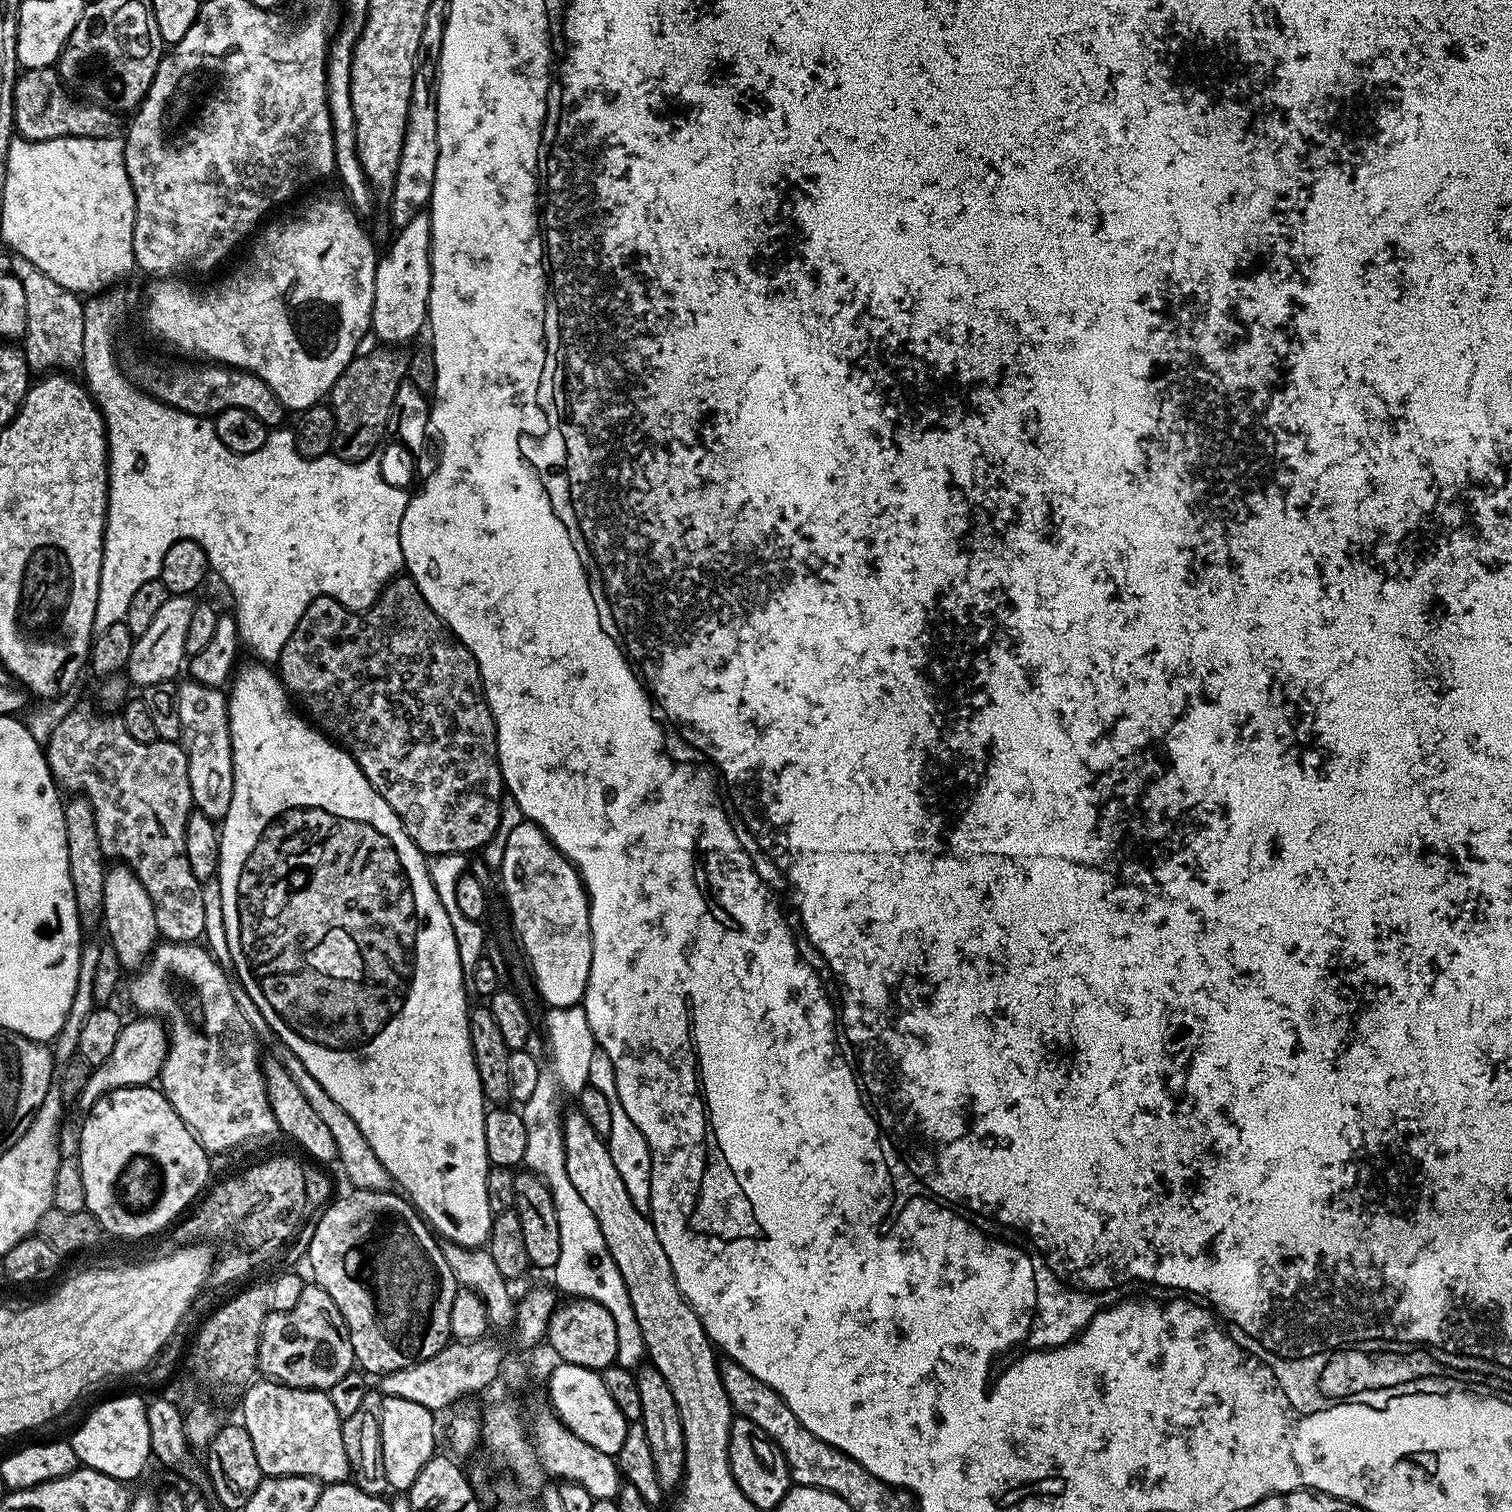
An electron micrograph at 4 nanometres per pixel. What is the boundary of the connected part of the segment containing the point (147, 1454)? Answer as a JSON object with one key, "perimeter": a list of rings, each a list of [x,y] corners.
{"perimeter":[[[134,1394],[112,1398],[98,1405],[70,1438],[77,1461],[108,1477],[129,1482],[140,1475],[152,1458],[150,1426],[146,1419],[147,1403]]]}

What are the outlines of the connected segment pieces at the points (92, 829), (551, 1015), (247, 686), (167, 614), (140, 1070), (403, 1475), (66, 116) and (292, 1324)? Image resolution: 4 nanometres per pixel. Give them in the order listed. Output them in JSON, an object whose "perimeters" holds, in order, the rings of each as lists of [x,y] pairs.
{"perimeters":[[[[76,794],[64,805],[66,822],[66,858],[70,862],[70,882],[74,890],[74,902],[78,910],[80,927],[85,933],[101,927],[104,919],[104,891],[109,865],[98,842],[98,826],[94,823],[94,810],[90,802]]],[[[575,1004],[565,1008],[548,1008],[545,1013],[544,1040],[548,1043],[548,1068],[546,1064],[546,1070],[541,1071],[534,1094],[522,1104],[522,1115],[526,1122],[524,1164],[527,1171],[535,1172],[548,1183],[548,1189],[552,1191],[558,1210],[558,1234],[562,1238],[562,1250],[558,1254],[556,1267],[551,1269],[550,1276],[553,1280],[551,1283],[561,1293],[569,1292],[567,1294],[569,1297],[587,1298],[610,1310],[610,1318],[614,1318],[614,1326],[618,1326],[616,1363],[632,1370],[641,1363],[639,1360],[643,1361],[646,1356],[642,1326],[638,1326],[634,1306],[630,1306],[630,1294],[622,1282],[622,1274],[618,1266],[614,1266],[614,1258],[610,1258],[606,1250],[606,1238],[602,1238],[602,1230],[598,1230],[598,1222],[594,1222],[594,1214],[590,1214],[586,1202],[582,1202],[578,1190],[574,1190],[566,1174],[566,1154],[560,1125],[562,1119],[560,1092],[579,1094],[589,1085],[602,1090],[606,1102],[610,1102],[610,1134],[606,1137],[610,1158],[614,1158],[614,1166],[618,1166],[618,1174],[622,1174],[622,1182],[626,1182],[626,1190],[630,1190],[630,1198],[634,1198],[634,1206],[638,1206],[638,1210],[643,1213],[647,1213],[650,1208],[648,1202],[652,1173],[650,1146],[642,1130],[638,1130],[638,1126],[630,1122],[630,1114],[622,1110],[622,1102],[618,1098],[618,1086],[614,1078],[614,1062],[610,1062],[608,1055],[598,1050],[584,1007]]],[[[251,663],[245,668],[244,665],[237,667],[226,692],[234,794],[230,798],[230,810],[219,825],[218,883],[222,894],[222,918],[226,922],[226,942],[230,946],[235,979],[246,990],[246,994],[254,998],[254,1006],[262,1010],[262,1018],[266,1018],[272,1027],[273,1037],[277,1041],[280,1039],[279,1043],[283,1047],[294,1050],[302,1066],[310,1070],[314,1082],[320,1083],[322,1090],[326,1090],[326,1094],[330,1094],[330,1098],[334,1098],[334,1102],[338,1102],[338,1106],[350,1114],[358,1130],[362,1130],[362,1138],[370,1142],[370,1150],[374,1150],[378,1162],[386,1166],[386,1174],[390,1174],[393,1185],[424,1217],[433,1233],[464,1248],[487,1245],[494,1214],[490,1210],[490,1202],[486,1202],[484,1197],[486,1174],[490,1167],[484,1133],[486,1101],[470,1046],[470,992],[466,987],[462,962],[459,961],[454,926],[432,885],[424,853],[414,846],[398,814],[390,810],[386,798],[382,798],[382,794],[370,786],[366,774],[362,774],[358,762],[349,752],[297,711],[279,675],[273,669],[271,672],[268,669],[271,667],[263,663]]],[[[169,596],[168,601],[158,609],[146,634],[133,639],[130,662],[126,669],[127,679],[133,685],[141,684],[141,689],[147,690],[155,684],[175,681],[175,676],[182,672],[186,664],[186,630],[190,626],[190,614],[194,614],[196,605],[197,601],[192,596]]],[[[144,1014],[136,1019],[140,1020],[129,1019],[125,1023],[118,1034],[118,1043],[110,1053],[110,1058],[93,1067],[86,1082],[86,1090],[82,1090],[78,1101],[81,1109],[92,1108],[94,1102],[98,1102],[98,1098],[102,1098],[107,1092],[119,1088],[142,1088],[151,1085],[159,1077],[168,1053],[168,1029],[163,1020],[152,1014]]],[[[384,1396],[380,1402],[380,1437],[382,1438],[382,1462],[386,1466],[389,1489],[407,1493],[414,1486],[414,1478],[422,1474],[422,1466],[437,1451],[437,1417],[426,1406],[410,1402],[407,1398]]],[[[55,67],[30,68],[21,71],[16,78],[16,89],[14,90],[14,118],[16,119],[15,131],[26,140],[49,140],[67,136],[77,136],[78,138],[119,137],[122,132],[122,124],[120,128],[121,113],[112,112],[108,108],[103,108],[101,104],[93,104],[87,99],[77,98],[68,85],[60,79],[59,71]]],[[[304,1296],[304,1304],[295,1304],[289,1312],[269,1311],[267,1318],[267,1334],[260,1337],[258,1358],[256,1363],[259,1371],[269,1380],[278,1380],[291,1388],[309,1388],[319,1392],[327,1392],[329,1388],[347,1374],[353,1371],[356,1364],[354,1346],[350,1346],[350,1334],[338,1306],[332,1300],[316,1300],[316,1304],[308,1304],[308,1296]]]]}

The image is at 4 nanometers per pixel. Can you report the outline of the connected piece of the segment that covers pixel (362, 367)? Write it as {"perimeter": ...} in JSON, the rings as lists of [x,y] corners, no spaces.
{"perimeter":[[[376,346],[373,352],[357,354],[349,359],[346,370],[334,382],[330,393],[330,407],[333,412],[336,432],[333,435],[331,451],[339,460],[356,464],[367,460],[384,436],[389,435],[388,419],[390,406],[394,403],[394,394],[398,386],[408,375],[407,355],[396,346]]]}

